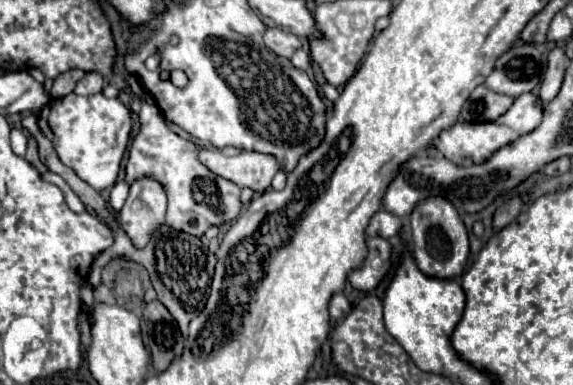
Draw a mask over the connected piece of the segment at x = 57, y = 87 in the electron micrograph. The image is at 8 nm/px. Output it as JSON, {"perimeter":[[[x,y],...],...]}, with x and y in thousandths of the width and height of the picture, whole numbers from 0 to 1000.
{"perimeter":[[[136,179],[119,184],[119,190],[108,190],[105,200],[94,205],[94,221],[91,221],[91,231],[84,236],[84,247],[94,252],[94,257],[101,257],[101,252],[112,252],[112,247],[126,242],[129,226],[133,226],[133,216],[136,216],[143,200],[147,200],[147,190],[136,184]]]}

